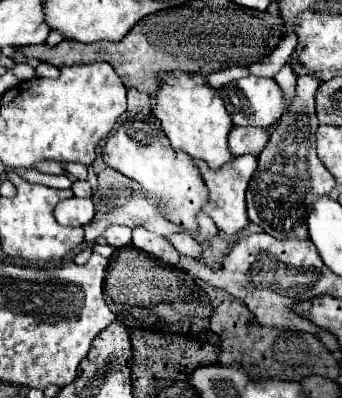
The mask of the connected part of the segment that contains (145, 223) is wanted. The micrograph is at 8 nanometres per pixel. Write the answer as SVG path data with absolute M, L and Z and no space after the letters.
M104 169L98 175L98 195L100 195L100 203L98 203L98 211L96 217L92 219L90 225L84 225L84 241L86 243L96 243L96 239L110 227L110 225L126 225L126 227L146 227L148 231L156 233L156 235L170 235L176 231L182 231L178 225L166 221L162 217L162 213L158 211L158 207L152 203L150 197L144 195L144 191L140 189L140 185L128 177L124 177L122 173L114 171L114 169Z

